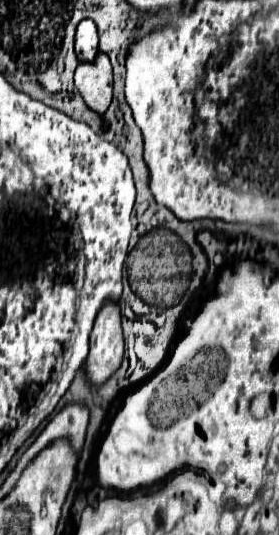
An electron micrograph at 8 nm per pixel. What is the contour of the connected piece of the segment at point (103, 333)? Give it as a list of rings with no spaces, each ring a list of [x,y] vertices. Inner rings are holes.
[[[105,301],[91,333],[91,349],[87,357],[87,377],[91,383],[105,383],[121,365],[123,329],[121,309],[117,301]]]

